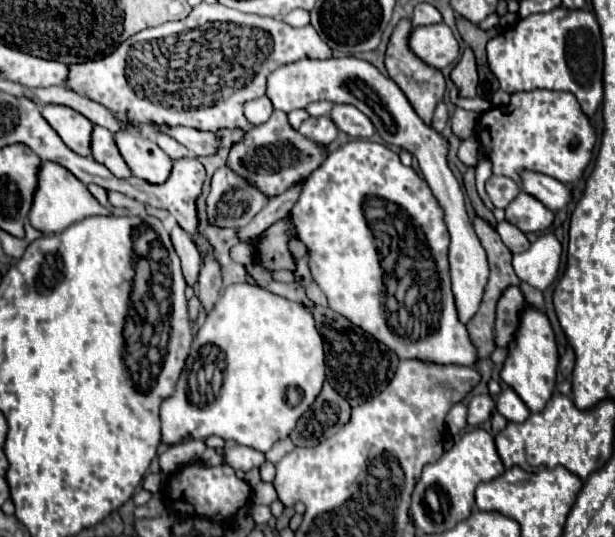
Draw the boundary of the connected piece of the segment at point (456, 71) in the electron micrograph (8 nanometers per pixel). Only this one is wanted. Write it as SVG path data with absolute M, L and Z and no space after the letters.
M465 47L463 55L459 57L457 65L451 71L451 81L459 89L459 97L475 97L477 91L477 67L475 57L469 47Z

